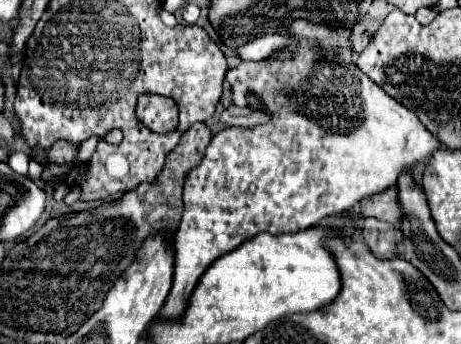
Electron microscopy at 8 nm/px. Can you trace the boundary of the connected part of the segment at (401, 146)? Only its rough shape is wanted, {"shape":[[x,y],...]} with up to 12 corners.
{"shape":[[342,28],[228,70],[272,120],[184,182],[178,320],[260,232],[398,184],[442,142],[362,74]]}

